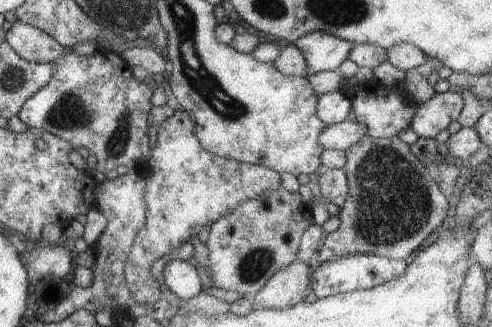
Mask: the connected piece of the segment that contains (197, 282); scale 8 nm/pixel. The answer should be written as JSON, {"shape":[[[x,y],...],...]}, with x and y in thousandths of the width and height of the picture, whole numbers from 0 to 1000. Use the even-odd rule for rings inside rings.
{"shape":[[[350,792],[331,820],[333,872],[368,914],[386,914],[404,902],[415,875],[396,813],[380,798]]]}

